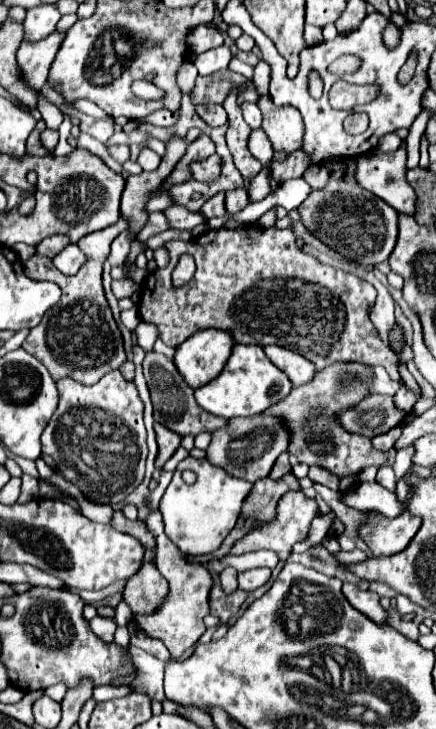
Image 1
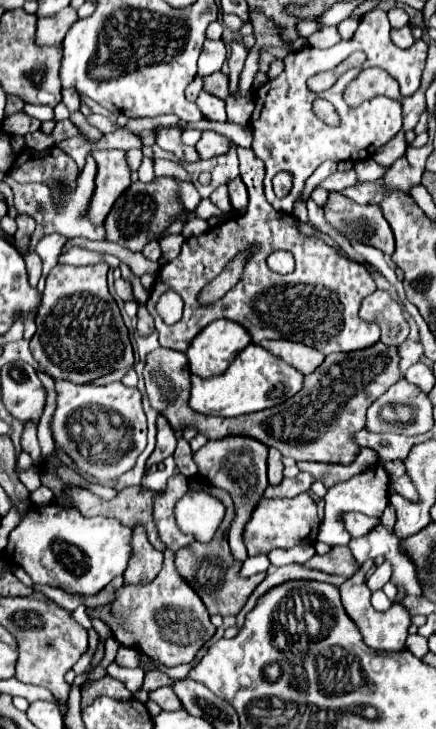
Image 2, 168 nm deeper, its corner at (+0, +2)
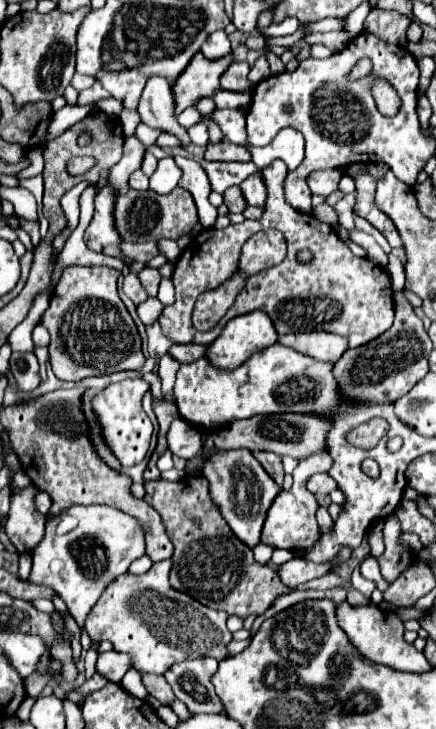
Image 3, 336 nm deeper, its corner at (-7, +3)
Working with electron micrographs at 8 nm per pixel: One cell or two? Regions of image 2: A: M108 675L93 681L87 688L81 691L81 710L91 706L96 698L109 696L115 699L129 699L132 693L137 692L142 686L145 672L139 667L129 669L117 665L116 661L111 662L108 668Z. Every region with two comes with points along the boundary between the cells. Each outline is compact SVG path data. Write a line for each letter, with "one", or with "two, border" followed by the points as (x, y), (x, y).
A: two, border (108, 675), (117, 678), (131, 693)

